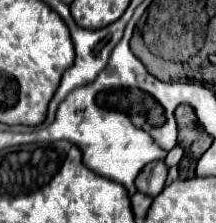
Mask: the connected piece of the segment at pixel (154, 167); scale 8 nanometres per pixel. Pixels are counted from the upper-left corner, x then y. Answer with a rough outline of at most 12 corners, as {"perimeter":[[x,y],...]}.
{"perimeter":[[147,164],[135,184],[139,192],[157,196],[165,186],[167,164]]}

